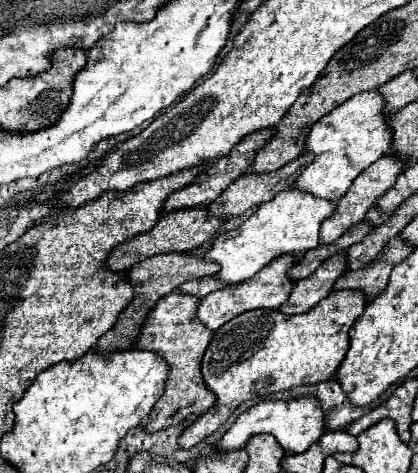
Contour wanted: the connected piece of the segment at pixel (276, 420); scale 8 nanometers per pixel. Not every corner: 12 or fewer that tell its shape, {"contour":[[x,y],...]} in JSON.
{"contour":[[315,395],[261,401],[215,445],[243,449],[271,433],[293,453],[309,449],[325,421]]}

